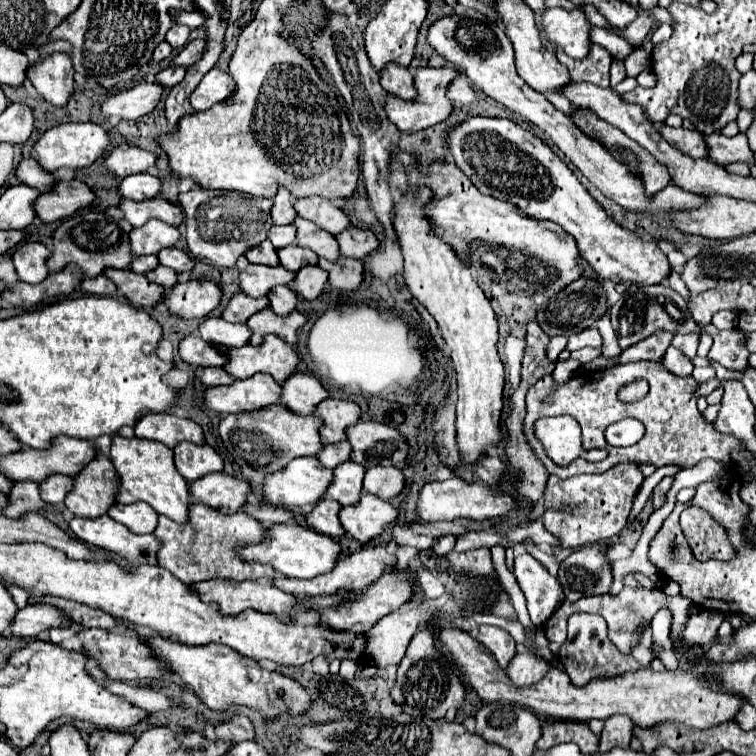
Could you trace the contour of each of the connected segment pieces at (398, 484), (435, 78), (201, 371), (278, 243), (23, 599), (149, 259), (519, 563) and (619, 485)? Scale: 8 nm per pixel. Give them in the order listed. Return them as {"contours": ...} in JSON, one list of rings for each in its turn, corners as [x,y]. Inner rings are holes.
{"contours":[[[[371,466],[365,470],[363,490],[389,500],[403,490],[403,474],[395,466]]],[[[417,68],[417,76],[415,76],[415,90],[417,96],[413,100],[403,100],[395,94],[387,94],[385,102],[383,102],[383,110],[389,118],[391,124],[397,126],[399,132],[403,134],[411,134],[429,126],[435,126],[437,122],[443,122],[449,112],[451,112],[451,102],[445,96],[445,90],[449,86],[449,82],[457,76],[455,68]]],[[[199,366],[199,368],[193,370],[193,374],[205,386],[217,386],[217,384],[231,384],[233,382],[233,378],[225,370],[221,370],[221,368],[201,368]]],[[[287,224],[287,226],[271,226],[267,238],[271,240],[271,244],[275,248],[283,248],[295,242],[295,226]]],[[[7,586],[7,590],[9,590],[9,594],[11,594],[13,602],[15,602],[19,608],[23,608],[23,606],[27,604],[29,594],[27,594],[23,588],[17,588],[17,586]]],[[[135,256],[131,262],[131,270],[137,274],[145,274],[147,270],[155,270],[155,266],[159,266],[157,256]]],[[[529,554],[515,558],[515,578],[527,598],[531,622],[535,622],[535,626],[543,626],[559,602],[563,602],[559,580],[553,578],[543,564]]],[[[621,462],[603,474],[581,474],[569,480],[549,476],[545,486],[545,528],[563,540],[563,548],[581,548],[611,538],[625,526],[641,482],[643,474],[635,462]]]]}

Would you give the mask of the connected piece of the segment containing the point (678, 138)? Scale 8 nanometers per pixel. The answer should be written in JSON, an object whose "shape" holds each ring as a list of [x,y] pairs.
{"shape":[[[663,124],[659,128],[659,134],[663,140],[671,142],[673,148],[679,152],[691,156],[691,158],[707,158],[707,146],[703,142],[703,134],[697,130],[685,130],[685,128],[671,128]]]}

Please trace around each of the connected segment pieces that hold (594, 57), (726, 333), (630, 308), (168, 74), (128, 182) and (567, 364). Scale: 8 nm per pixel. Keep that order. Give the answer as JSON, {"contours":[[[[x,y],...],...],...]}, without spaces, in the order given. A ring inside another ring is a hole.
{"contours":[[[[591,44],[589,54],[583,60],[571,60],[567,54],[557,50],[557,60],[567,66],[571,80],[577,82],[597,82],[597,84],[607,84],[609,82],[609,66],[611,66],[611,54],[599,46]]],[[[713,324],[707,326],[707,334],[713,336],[715,348],[711,348],[711,358],[723,364],[729,370],[745,372],[749,368],[749,352],[743,350],[743,332],[741,330],[717,330]]],[[[631,284],[625,290],[623,298],[609,308],[609,314],[611,314],[613,330],[617,334],[617,342],[619,342],[619,346],[623,350],[627,346],[637,344],[639,340],[647,338],[649,334],[653,334],[659,328],[669,330],[673,334],[675,332],[683,332],[683,334],[697,332],[699,334],[699,326],[695,326],[695,320],[689,314],[689,308],[687,308],[685,298],[681,294],[677,294],[673,288],[665,286],[665,284],[655,284],[655,286]]],[[[169,66],[169,68],[161,70],[161,72],[157,72],[155,84],[171,88],[171,86],[179,84],[183,78],[185,78],[185,68],[181,68],[181,66]]],[[[147,172],[131,174],[119,182],[119,194],[123,198],[143,200],[143,198],[153,198],[159,192],[161,192],[159,178],[153,174],[147,174]]],[[[573,358],[569,359],[570,360],[556,362],[556,368],[553,371],[552,375],[557,384],[564,384],[569,381],[572,378],[576,367],[581,366],[581,362],[578,360],[575,360]]]]}

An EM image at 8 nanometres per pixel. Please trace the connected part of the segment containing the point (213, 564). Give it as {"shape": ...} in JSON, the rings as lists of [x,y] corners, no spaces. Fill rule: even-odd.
{"shape":[[[191,504],[187,522],[179,524],[167,516],[159,516],[159,524],[153,536],[159,540],[159,566],[167,568],[171,574],[175,574],[175,578],[179,578],[185,584],[197,584],[213,578],[229,578],[235,582],[243,582],[279,576],[275,574],[275,570],[271,570],[271,566],[263,566],[259,562],[243,562],[241,558],[237,558],[237,546],[257,542],[265,536],[265,528],[243,510],[223,514],[207,504]]]}

